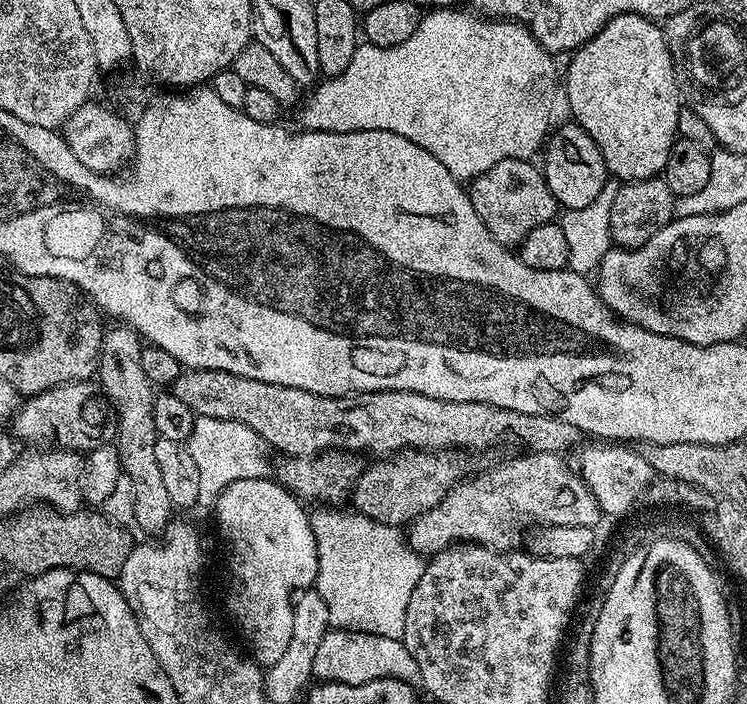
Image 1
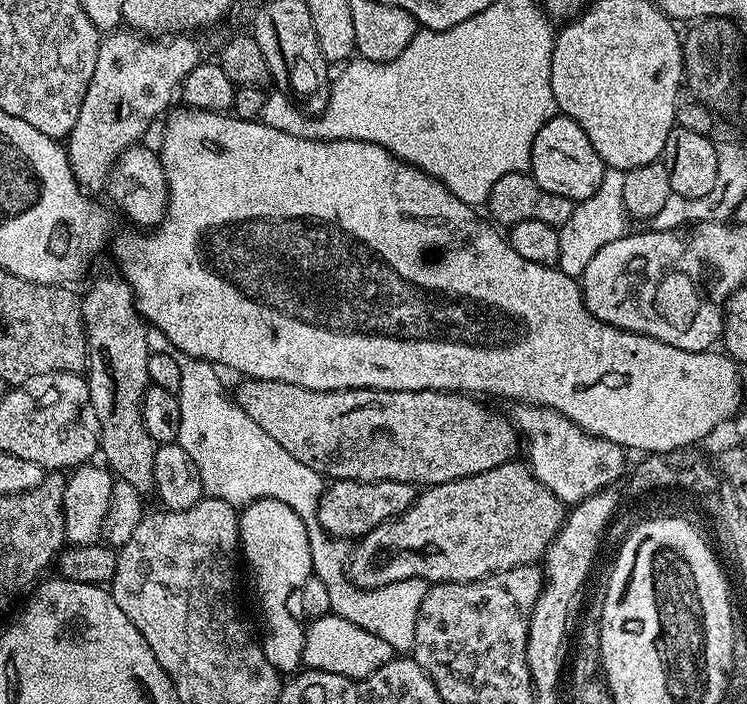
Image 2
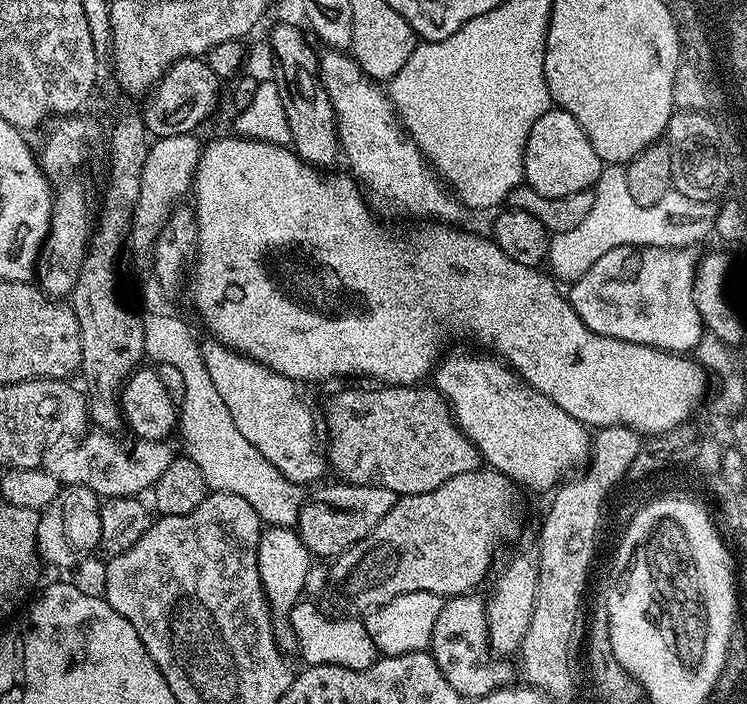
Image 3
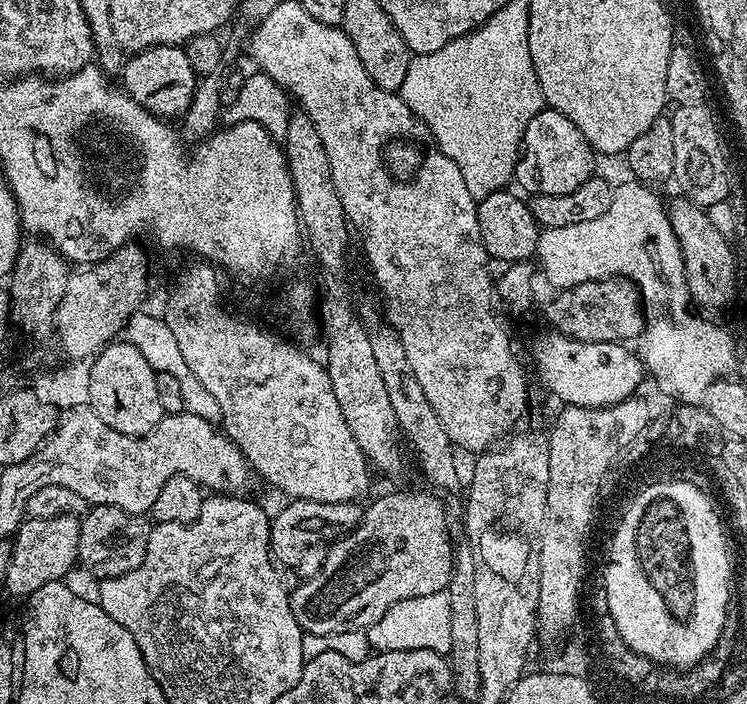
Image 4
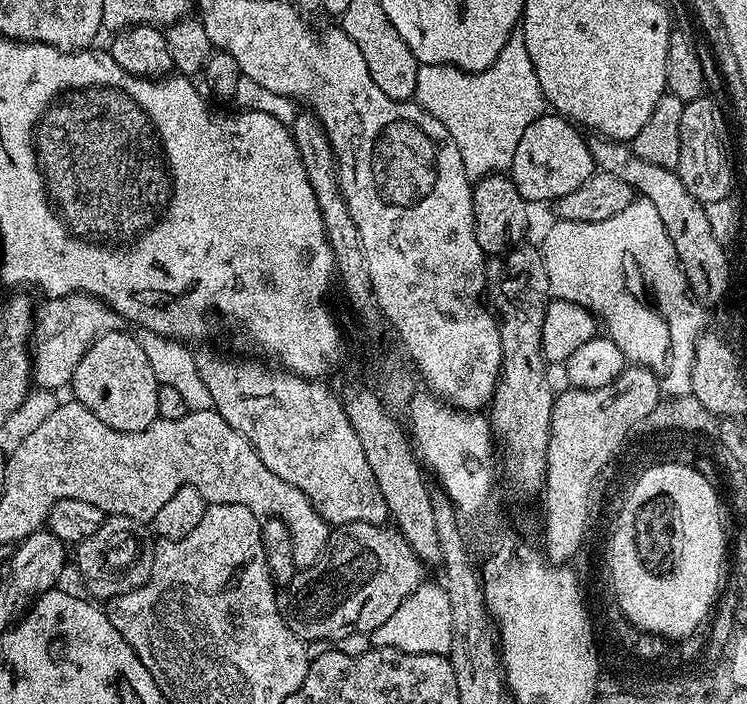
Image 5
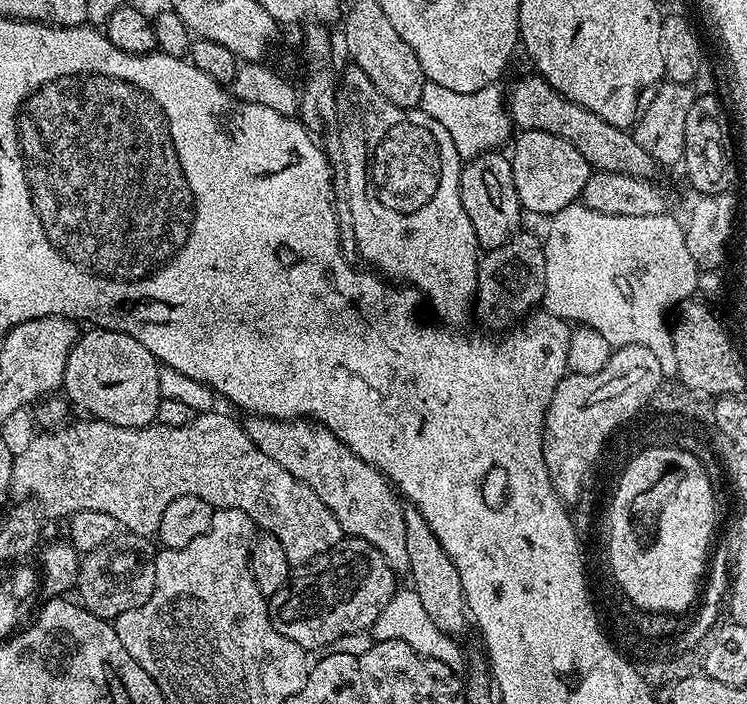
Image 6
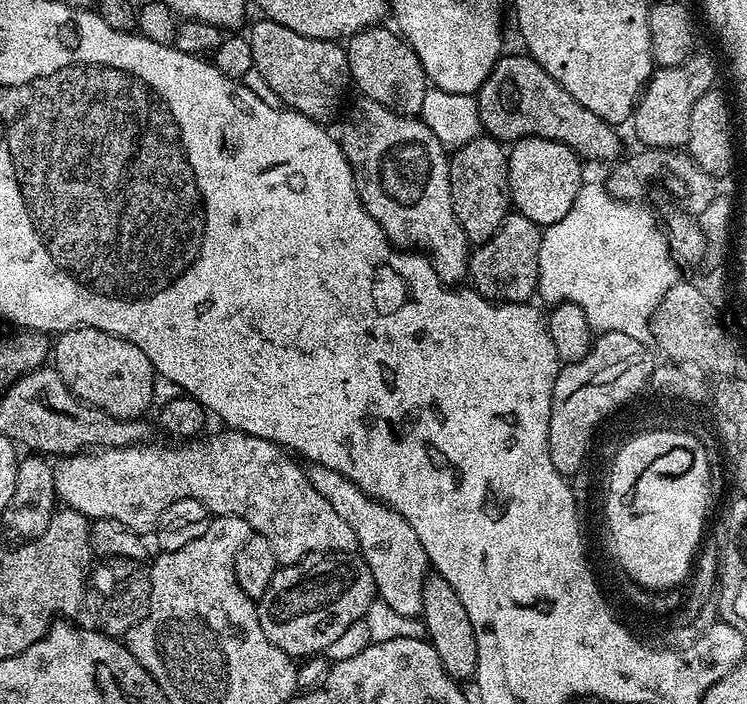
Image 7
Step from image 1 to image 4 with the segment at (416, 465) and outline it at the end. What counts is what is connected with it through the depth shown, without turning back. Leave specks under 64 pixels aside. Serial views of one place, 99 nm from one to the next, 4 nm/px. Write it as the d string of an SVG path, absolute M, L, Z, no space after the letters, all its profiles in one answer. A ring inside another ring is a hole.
M288 500L285 508L270 520L269 549L277 565L285 564L288 570L295 569L300 555L315 544L327 545L341 536L353 532L360 519L364 517L364 508L357 501L350 502L310 502L309 500Z

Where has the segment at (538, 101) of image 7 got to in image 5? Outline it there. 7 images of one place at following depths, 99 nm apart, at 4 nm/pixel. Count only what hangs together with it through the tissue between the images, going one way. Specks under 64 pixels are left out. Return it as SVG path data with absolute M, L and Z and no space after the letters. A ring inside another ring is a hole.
M596 134L588 140L588 149L593 165L599 171L614 174L614 178L622 178L622 182L631 186L633 193L649 200L654 210L658 210L658 218L662 218L662 226L666 226L668 243L674 246L693 300L704 306L716 300L724 286L725 271L729 268L728 254L710 228L705 205L696 200L686 186L682 186L682 178L678 173L666 166L654 166L654 162L638 158L631 143L622 140L609 140Z

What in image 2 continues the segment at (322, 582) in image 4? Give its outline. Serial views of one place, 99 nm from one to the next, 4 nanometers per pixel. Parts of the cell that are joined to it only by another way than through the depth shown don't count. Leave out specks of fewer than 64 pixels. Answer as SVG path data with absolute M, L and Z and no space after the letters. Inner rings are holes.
M509 462L498 466L494 470L486 470L482 474L473 476L463 476L457 480L451 480L445 484L434 484L425 487L417 495L413 504L407 508L400 516L395 516L393 520L387 520L385 524L380 524L374 530L370 530L366 535L359 537L355 541L348 557L348 567L346 569L348 579L360 588L389 588L394 582L402 582L410 578L428 581L433 584L465 584L471 580L480 580L483 576L488 576L491 572L501 572L517 568L523 564L536 564L547 552L550 542L556 537L556 532L563 524L566 515L566 506L561 500L550 491L538 478L532 473L531 468L524 462Z

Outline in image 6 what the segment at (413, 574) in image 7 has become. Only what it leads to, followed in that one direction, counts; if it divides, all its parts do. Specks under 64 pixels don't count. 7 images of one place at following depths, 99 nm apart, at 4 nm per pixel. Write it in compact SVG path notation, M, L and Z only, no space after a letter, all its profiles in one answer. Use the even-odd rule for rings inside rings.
M249 415L243 421L243 426L262 454L274 458L282 470L290 470L298 482L306 482L306 486L310 486L310 490L314 490L314 494L326 502L330 514L338 518L338 526L345 537L357 536L370 542L370 546L374 546L374 550L386 558L393 572L407 573L410 558L406 555L404 508L393 485L377 468L362 462L354 450L345 446L327 428L304 418L269 420Z

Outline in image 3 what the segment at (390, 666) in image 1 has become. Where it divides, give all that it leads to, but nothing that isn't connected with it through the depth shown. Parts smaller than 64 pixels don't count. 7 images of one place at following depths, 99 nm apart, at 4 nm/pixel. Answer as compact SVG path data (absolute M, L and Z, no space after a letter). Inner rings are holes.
M297 602L288 617L296 635L296 652L305 665L329 664L346 670L366 670L377 660L374 638L370 638L363 619L319 612L314 605L304 603Z

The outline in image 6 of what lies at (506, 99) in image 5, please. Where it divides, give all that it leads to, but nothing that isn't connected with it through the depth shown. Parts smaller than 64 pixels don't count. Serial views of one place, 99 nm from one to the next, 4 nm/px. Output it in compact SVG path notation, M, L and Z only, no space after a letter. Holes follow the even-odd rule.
M428 82L422 90L419 109L430 114L434 122L445 128L446 134L450 134L454 142L454 150L458 150L461 161L467 162L484 152L497 151L504 146L500 144L507 145L513 135L514 125L506 107L506 96L498 89L499 87L493 86L478 90L474 94L458 94L454 90L446 90L446 86Z

